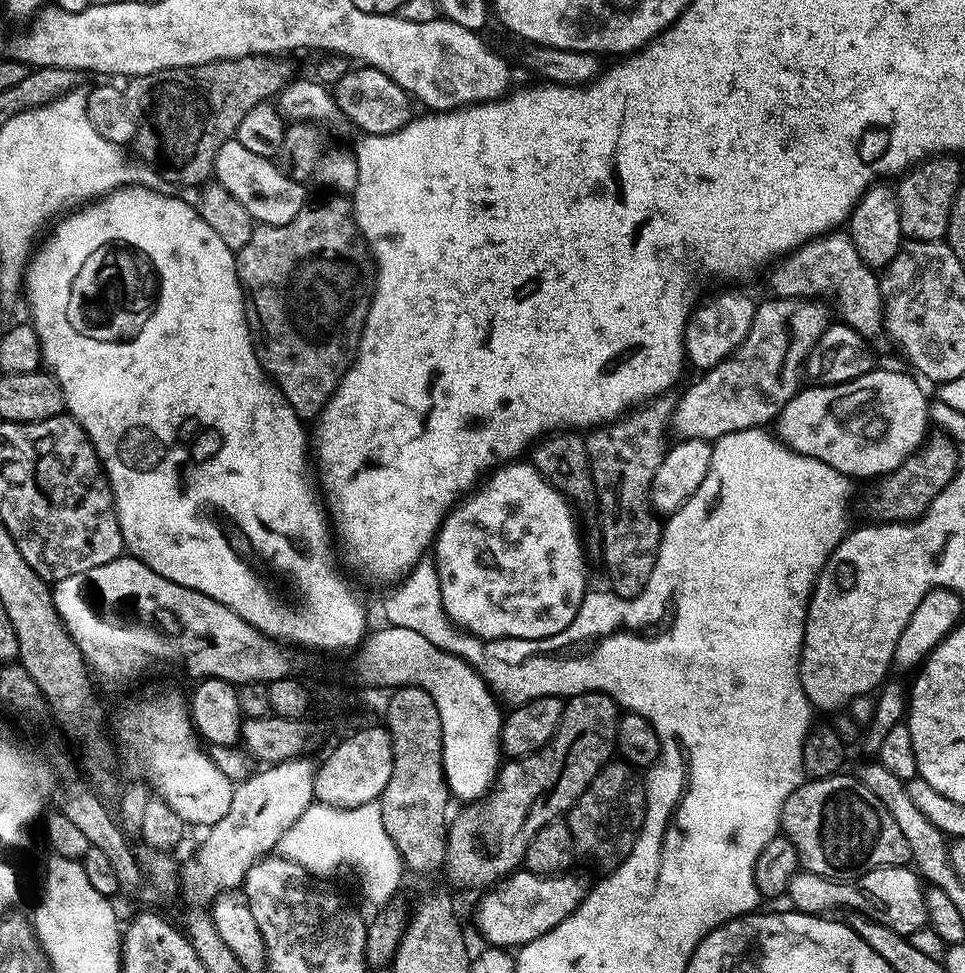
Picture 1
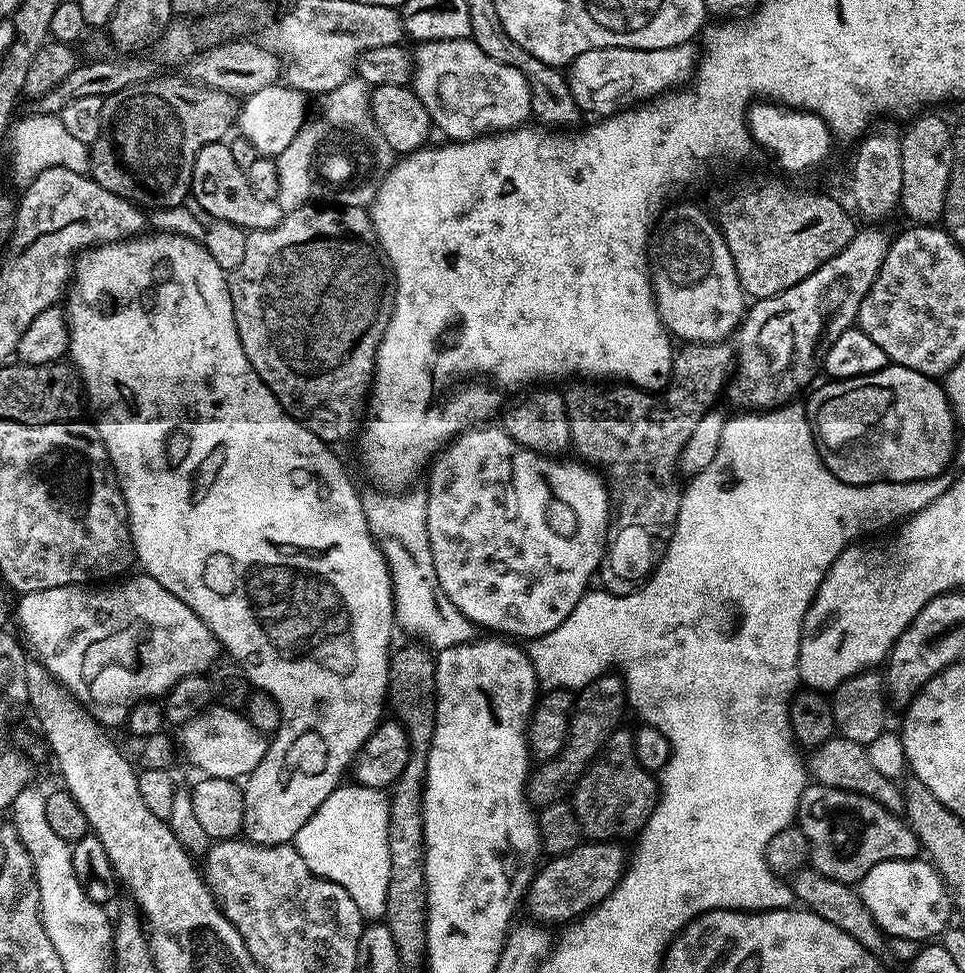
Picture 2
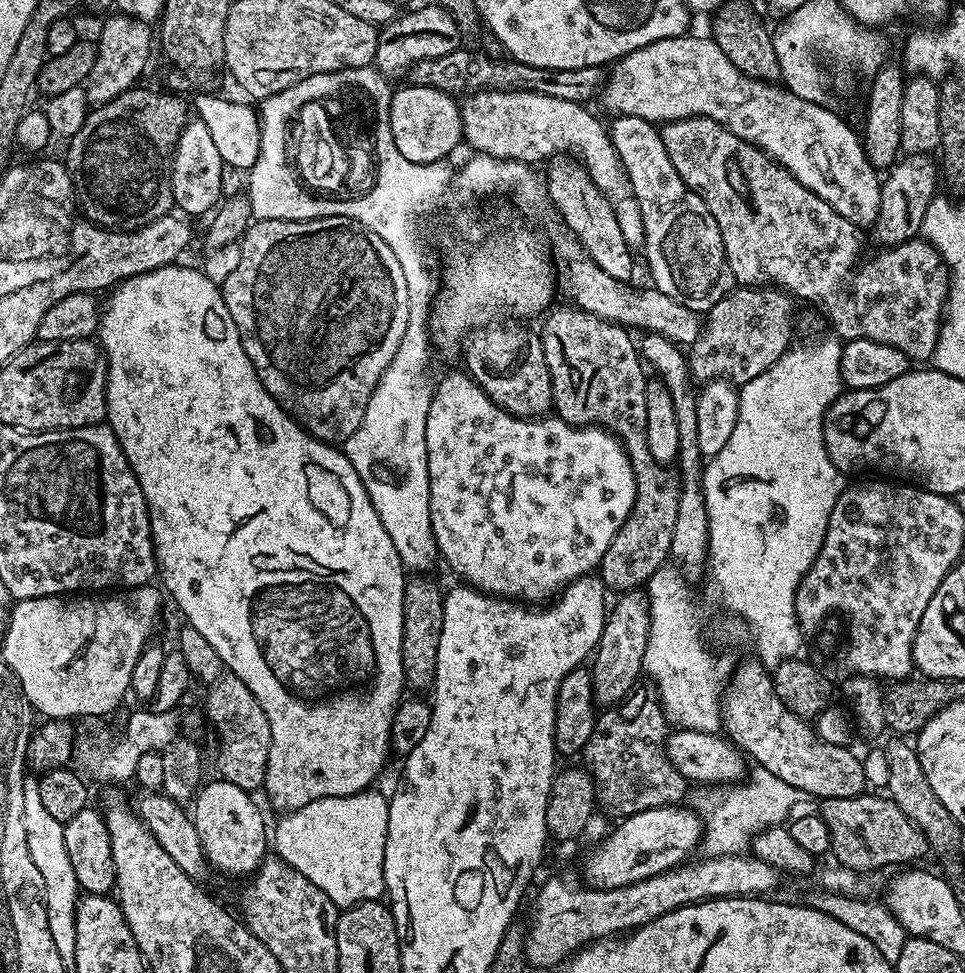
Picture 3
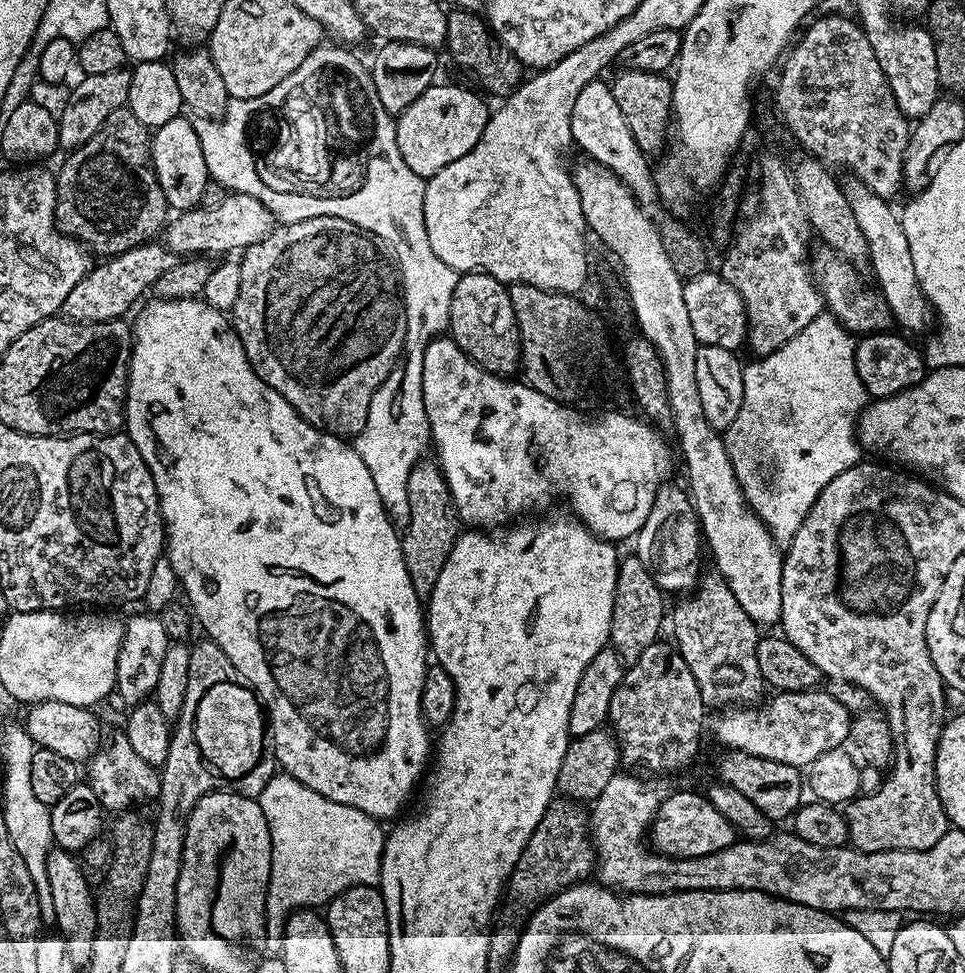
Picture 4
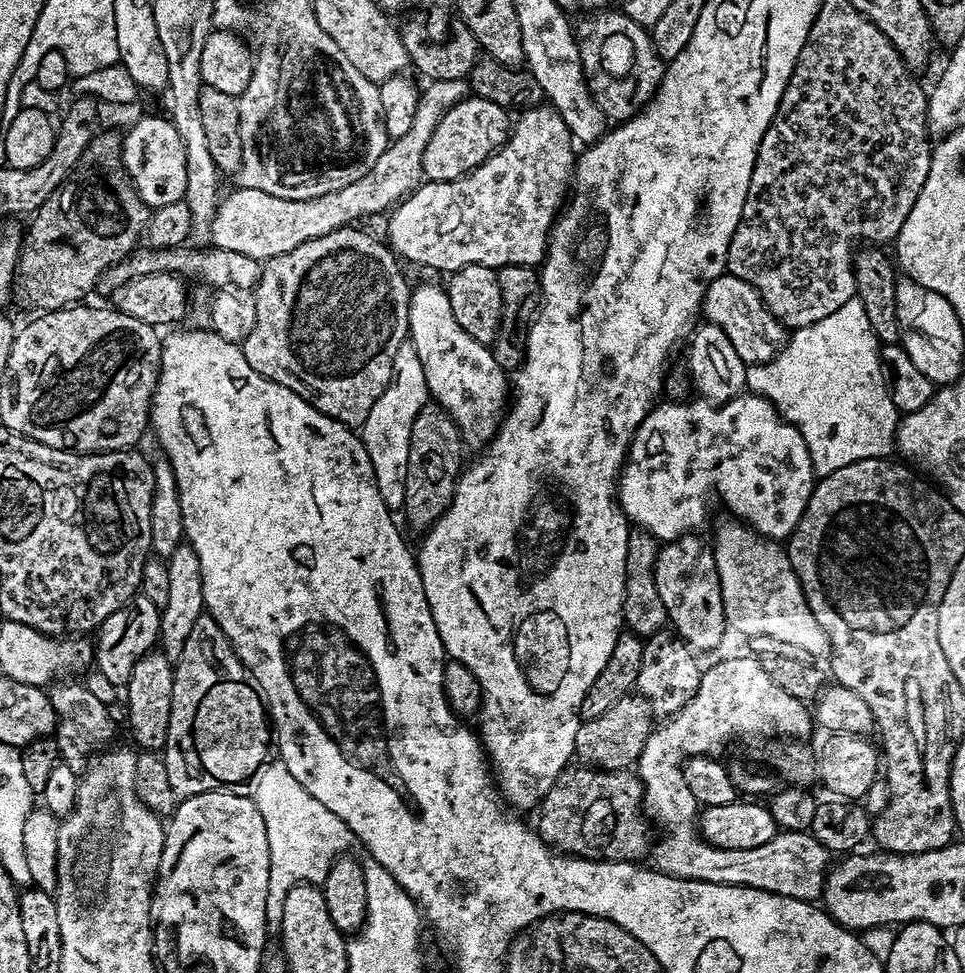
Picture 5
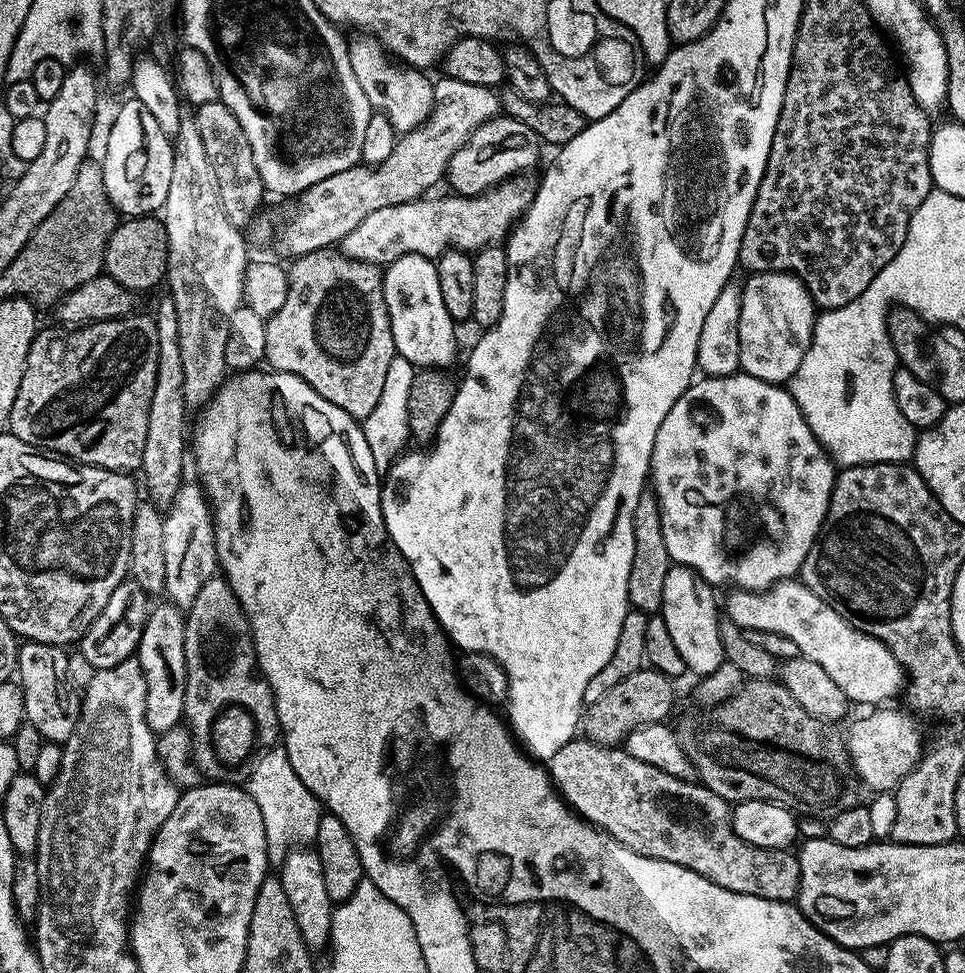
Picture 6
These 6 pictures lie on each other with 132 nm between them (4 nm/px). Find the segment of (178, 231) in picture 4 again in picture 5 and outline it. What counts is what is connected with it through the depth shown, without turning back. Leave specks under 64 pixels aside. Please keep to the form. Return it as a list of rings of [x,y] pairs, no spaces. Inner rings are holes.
[[[467,79],[433,80],[425,85],[418,98],[410,130],[395,137],[378,162],[374,162],[372,169],[358,178],[358,182],[350,182],[348,186],[342,186],[342,190],[309,200],[274,198],[274,194],[265,194],[263,190],[237,187],[236,192],[229,196],[227,193],[216,205],[210,229],[211,243],[222,250],[235,250],[238,254],[246,254],[261,262],[272,260],[275,256],[294,250],[294,246],[302,246],[302,242],[310,242],[314,238],[322,238],[322,234],[355,225],[363,216],[372,216],[383,208],[391,209],[415,192],[422,183],[422,154],[426,150],[426,142],[430,142],[430,134],[434,134],[434,126],[438,126],[450,106],[457,104],[470,92]]]

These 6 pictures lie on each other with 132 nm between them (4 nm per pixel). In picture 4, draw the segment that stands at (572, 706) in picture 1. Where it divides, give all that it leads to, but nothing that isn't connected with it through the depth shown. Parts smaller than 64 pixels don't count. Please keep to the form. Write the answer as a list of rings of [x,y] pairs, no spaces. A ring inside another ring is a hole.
[[[634,554],[619,561],[620,569],[616,575],[614,590],[614,610],[610,618],[610,647],[620,655],[625,665],[631,666],[638,658],[642,658],[642,650],[646,646],[657,643],[661,639],[660,627],[665,627],[666,610],[664,614],[665,593],[650,578],[646,566]]]

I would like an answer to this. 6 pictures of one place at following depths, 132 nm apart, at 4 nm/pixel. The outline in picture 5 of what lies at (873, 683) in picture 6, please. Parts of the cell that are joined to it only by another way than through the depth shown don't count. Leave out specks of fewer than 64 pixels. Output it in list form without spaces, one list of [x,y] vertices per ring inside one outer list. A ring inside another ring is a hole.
[[[743,522],[722,523],[712,541],[715,554],[715,565],[718,566],[719,584],[722,590],[723,612],[725,623],[729,629],[741,632],[744,638],[750,636],[765,636],[766,638],[779,638],[781,642],[791,642],[808,652],[809,657],[827,657],[830,649],[826,632],[814,618],[810,606],[804,597],[802,586],[794,574],[792,564],[788,560],[787,551],[779,543],[769,542],[753,532]]]

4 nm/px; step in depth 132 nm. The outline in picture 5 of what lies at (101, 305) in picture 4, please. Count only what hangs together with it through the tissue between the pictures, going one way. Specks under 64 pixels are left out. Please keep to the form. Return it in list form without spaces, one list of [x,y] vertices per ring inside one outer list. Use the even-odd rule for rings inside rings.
[[[140,246],[128,253],[124,259],[119,260],[112,268],[107,268],[96,281],[95,291],[111,297],[124,284],[140,275],[158,274],[169,272],[175,276],[187,278],[189,281],[201,280],[209,284],[209,289],[219,290],[222,288],[237,288],[246,292],[252,292],[256,283],[260,280],[261,261],[250,258],[246,254],[238,254],[235,250],[222,250],[215,246],[208,248],[158,248],[149,250]]]

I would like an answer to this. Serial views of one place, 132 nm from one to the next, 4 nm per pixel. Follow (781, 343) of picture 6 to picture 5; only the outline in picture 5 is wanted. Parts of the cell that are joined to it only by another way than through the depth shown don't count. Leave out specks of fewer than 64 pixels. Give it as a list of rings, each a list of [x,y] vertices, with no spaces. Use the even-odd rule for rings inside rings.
[[[731,274],[720,276],[708,284],[702,316],[707,323],[716,324],[725,332],[726,337],[734,344],[734,350],[738,350],[738,358],[742,358],[745,365],[765,364],[780,351],[786,336],[784,325],[768,313],[768,308],[756,289],[742,278]]]

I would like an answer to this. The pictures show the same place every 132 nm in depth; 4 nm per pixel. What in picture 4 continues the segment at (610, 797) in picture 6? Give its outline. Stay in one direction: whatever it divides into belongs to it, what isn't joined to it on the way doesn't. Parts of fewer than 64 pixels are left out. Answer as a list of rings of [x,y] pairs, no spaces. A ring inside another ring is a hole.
[[[554,798],[548,803],[546,814],[542,814],[542,822],[530,834],[530,842],[522,850],[518,862],[514,866],[512,875],[508,878],[506,885],[506,896],[513,900],[520,908],[535,909],[537,906],[549,900],[551,896],[557,896],[565,888],[572,887],[577,882],[584,882],[593,875],[597,867],[596,849],[590,835],[590,816],[583,803],[567,798]]]

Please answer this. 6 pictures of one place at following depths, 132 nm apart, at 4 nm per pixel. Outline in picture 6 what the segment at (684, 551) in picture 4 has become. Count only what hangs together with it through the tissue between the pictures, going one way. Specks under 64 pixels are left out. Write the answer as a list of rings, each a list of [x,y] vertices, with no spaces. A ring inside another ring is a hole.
[[[673,564],[671,570],[666,574],[666,587],[662,589],[662,606],[659,615],[664,617],[666,630],[670,630],[670,639],[682,654],[682,662],[689,673],[693,672],[696,678],[703,678],[714,674],[718,666],[726,661],[723,652],[722,638],[720,637],[719,624],[722,617],[721,609],[716,609],[716,596],[713,585],[708,584],[695,570],[688,568],[685,564]]]

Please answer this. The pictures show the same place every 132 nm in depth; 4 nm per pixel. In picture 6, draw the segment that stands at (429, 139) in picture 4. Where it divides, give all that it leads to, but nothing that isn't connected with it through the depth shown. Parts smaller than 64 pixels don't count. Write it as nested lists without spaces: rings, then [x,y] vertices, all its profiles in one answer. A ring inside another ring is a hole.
[[[498,115],[485,124],[480,124],[470,134],[470,138],[450,158],[446,173],[446,184],[458,196],[480,196],[491,188],[498,188],[505,180],[528,174],[540,160],[542,141],[530,130],[530,126],[522,126],[514,118]]]

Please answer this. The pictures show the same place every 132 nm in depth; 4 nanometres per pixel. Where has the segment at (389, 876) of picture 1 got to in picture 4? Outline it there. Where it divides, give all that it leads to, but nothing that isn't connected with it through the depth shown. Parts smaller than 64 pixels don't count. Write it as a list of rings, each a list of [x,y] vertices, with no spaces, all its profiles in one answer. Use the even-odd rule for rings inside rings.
[[[279,774],[269,779],[260,790],[258,803],[268,823],[272,839],[272,869],[268,879],[267,907],[280,908],[284,904],[284,891],[288,884],[312,884],[316,876],[332,876],[328,884],[333,893],[343,892],[353,884],[379,885],[380,863],[384,853],[384,837],[386,835],[381,821],[373,816],[362,814],[362,810],[354,810],[354,806],[346,806],[338,802],[330,802],[322,794],[310,790],[302,782],[287,774]]]

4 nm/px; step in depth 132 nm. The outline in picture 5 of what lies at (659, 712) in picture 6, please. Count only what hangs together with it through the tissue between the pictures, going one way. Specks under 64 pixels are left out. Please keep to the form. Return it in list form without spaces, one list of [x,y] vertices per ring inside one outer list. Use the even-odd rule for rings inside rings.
[[[629,694],[618,698],[610,710],[598,714],[598,718],[590,718],[581,723],[576,739],[576,756],[585,765],[594,768],[605,768],[608,772],[628,770],[635,765],[642,754],[642,746],[646,746],[646,738],[654,731],[654,724],[648,721],[650,709],[643,696]]]

